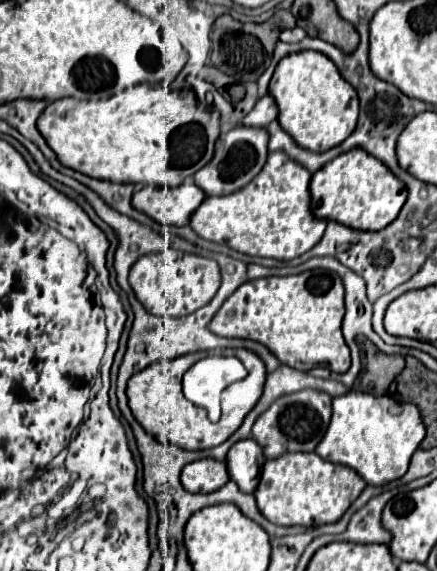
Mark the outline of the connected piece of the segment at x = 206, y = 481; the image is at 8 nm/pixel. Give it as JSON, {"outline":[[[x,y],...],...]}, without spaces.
{"outline":[[[199,459],[183,467],[181,483],[191,493],[211,493],[229,481],[229,471],[223,461]]]}

